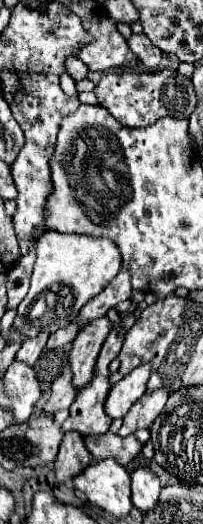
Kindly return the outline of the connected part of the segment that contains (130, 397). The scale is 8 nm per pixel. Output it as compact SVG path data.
M141 364L125 378L121 378L115 386L111 386L105 400L105 414L109 418L123 418L133 406L133 402L137 402L145 394L149 370L151 370L151 364Z

